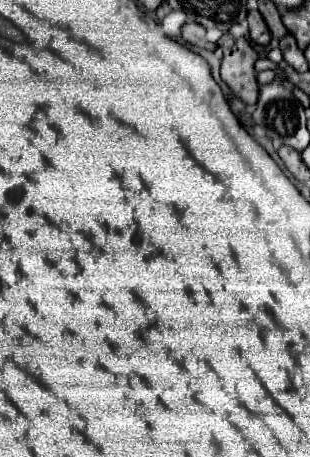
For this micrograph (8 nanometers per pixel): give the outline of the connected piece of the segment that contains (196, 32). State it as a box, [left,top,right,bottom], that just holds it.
[181,22,211,48]

